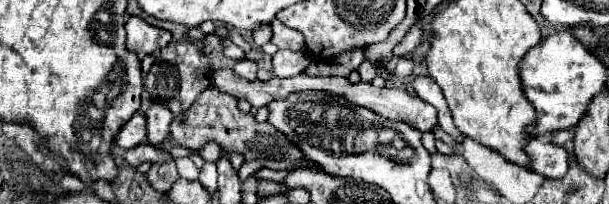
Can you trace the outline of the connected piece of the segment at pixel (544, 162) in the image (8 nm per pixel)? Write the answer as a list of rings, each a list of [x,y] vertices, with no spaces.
[[[532,139],[524,147],[524,153],[530,159],[526,167],[544,179],[562,179],[568,171],[568,151],[550,141]]]

